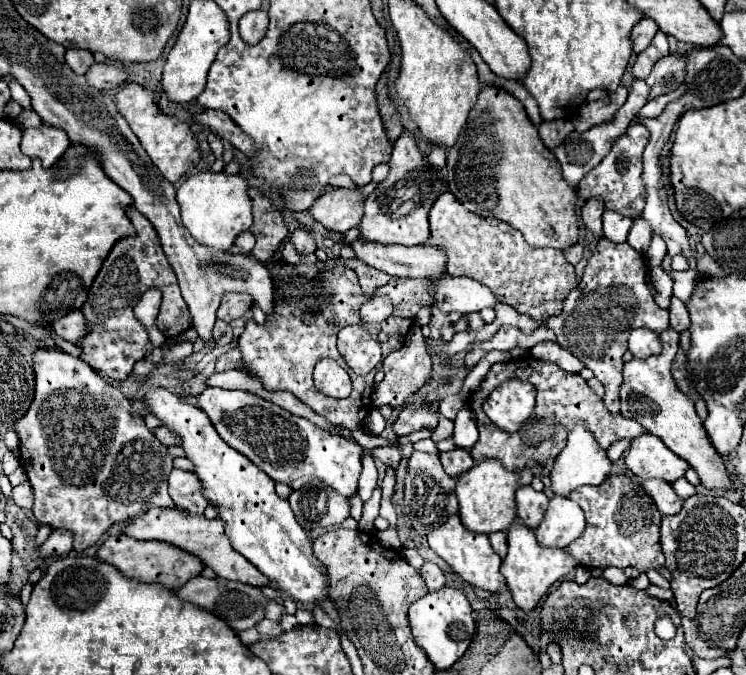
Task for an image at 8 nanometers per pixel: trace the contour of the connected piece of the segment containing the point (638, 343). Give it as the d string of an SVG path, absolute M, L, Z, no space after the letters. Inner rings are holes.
M635 328L629 336L629 352L633 358L649 358L649 356L659 356L663 350L661 338L657 332L647 330L647 328Z

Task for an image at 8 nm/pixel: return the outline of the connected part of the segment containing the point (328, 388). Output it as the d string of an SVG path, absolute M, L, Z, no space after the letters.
M321 360L315 366L315 384L323 394L346 398L352 391L349 374L335 360Z

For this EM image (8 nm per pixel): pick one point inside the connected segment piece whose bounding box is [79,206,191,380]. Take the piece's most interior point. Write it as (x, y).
(116, 341)

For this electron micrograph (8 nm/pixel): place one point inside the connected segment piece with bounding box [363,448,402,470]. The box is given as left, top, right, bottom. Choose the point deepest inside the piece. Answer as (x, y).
(391, 456)

